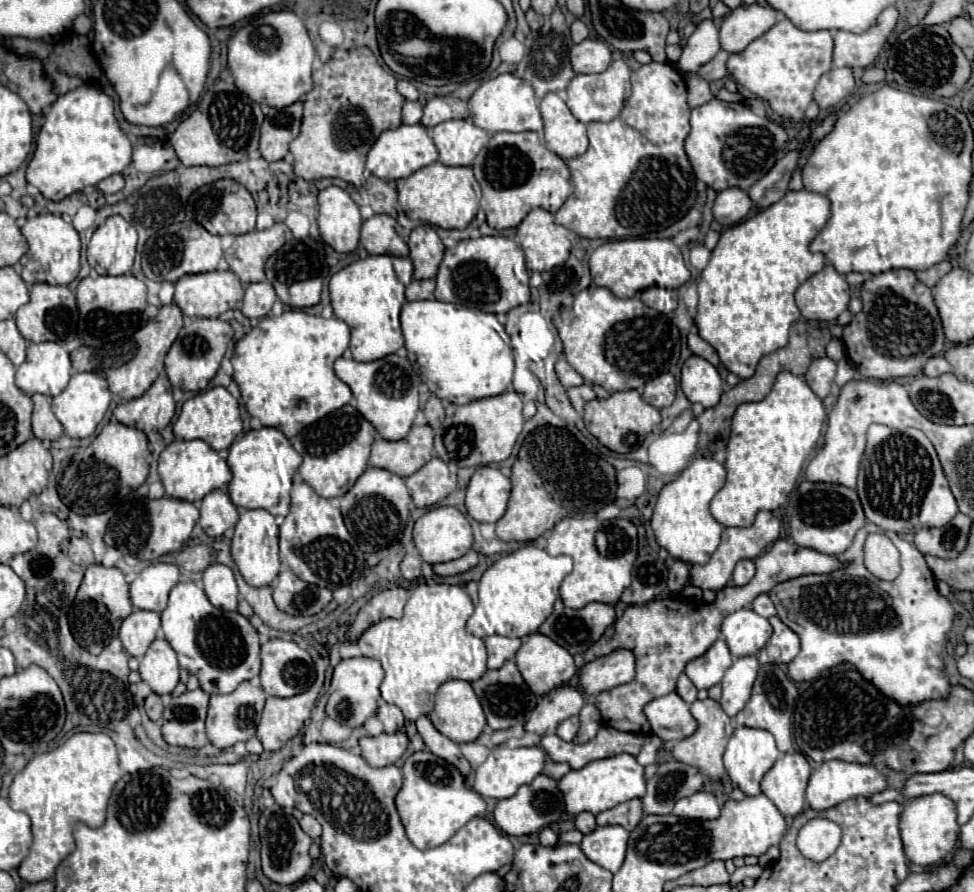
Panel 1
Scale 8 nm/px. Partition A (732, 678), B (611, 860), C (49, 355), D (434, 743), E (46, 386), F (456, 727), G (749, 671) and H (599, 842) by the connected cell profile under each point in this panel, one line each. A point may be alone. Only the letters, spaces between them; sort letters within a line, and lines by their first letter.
A G
B H
C E
D
F

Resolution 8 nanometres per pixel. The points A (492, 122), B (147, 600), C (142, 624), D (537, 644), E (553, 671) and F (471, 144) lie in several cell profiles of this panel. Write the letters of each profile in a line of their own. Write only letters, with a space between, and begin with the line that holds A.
A
B
C
D E
F

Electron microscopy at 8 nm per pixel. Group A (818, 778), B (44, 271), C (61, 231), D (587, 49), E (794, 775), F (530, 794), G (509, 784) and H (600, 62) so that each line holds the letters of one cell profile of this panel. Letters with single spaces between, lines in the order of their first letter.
A
B C
D H
E
F
G

